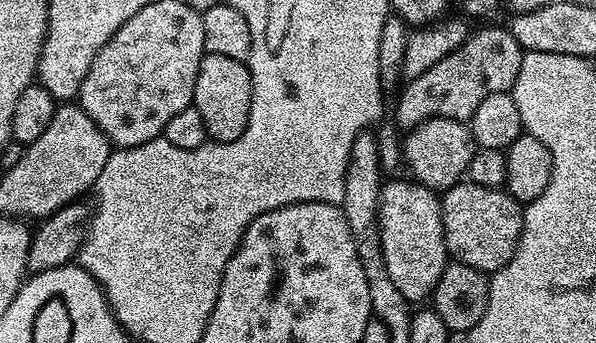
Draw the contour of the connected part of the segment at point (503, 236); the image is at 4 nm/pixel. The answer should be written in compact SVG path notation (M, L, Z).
M460 181L442 192L441 206L443 240L448 256L454 262L464 263L484 273L494 273L513 258L523 228L523 207L506 190Z

